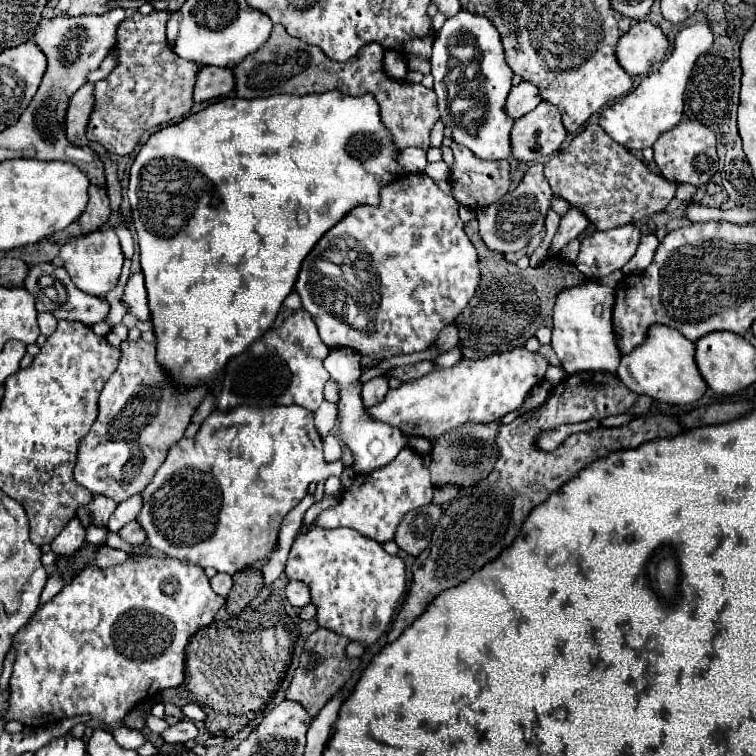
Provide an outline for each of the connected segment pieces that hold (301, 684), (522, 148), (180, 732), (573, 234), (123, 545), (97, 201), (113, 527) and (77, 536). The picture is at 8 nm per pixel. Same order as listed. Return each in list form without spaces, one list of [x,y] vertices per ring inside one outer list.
[[[317,628],[303,646],[301,658],[299,658],[299,666],[293,674],[293,680],[289,684],[289,690],[285,694],[287,700],[299,702],[301,706],[305,706],[307,714],[311,718],[315,718],[319,714],[319,710],[347,684],[347,680],[353,676],[353,672],[359,668],[359,658],[347,658],[345,654],[345,646],[351,640],[345,636],[339,636],[331,630],[323,630]]]
[[[541,102],[535,110],[515,120],[515,126],[511,130],[513,156],[525,162],[547,160],[559,152],[565,138],[567,132],[563,128],[557,106]]]
[[[183,718],[183,720],[179,720],[177,724],[173,724],[173,726],[169,726],[167,730],[163,730],[159,736],[161,736],[165,742],[169,742],[169,744],[185,744],[187,740],[197,738],[197,728],[195,728],[195,724],[193,724],[191,720]]]
[[[571,206],[569,212],[565,214],[565,218],[561,218],[561,224],[559,224],[559,230],[557,230],[555,238],[552,240],[549,254],[559,254],[561,248],[567,246],[573,238],[577,238],[587,226],[589,226],[589,218],[583,212],[579,212],[577,208]]]
[[[109,532],[109,536],[107,536],[107,544],[109,544],[109,546],[113,546],[113,548],[121,549],[129,554],[135,553],[135,551],[142,551],[144,548],[143,545],[138,547],[131,546],[127,544],[127,542],[123,542],[123,540],[119,538],[119,534],[111,534],[111,532]]]
[[[89,186],[89,204],[81,214],[81,218],[77,220],[81,224],[81,234],[91,234],[99,230],[109,220],[109,214],[111,210],[109,210],[107,190],[99,186]]]
[[[141,494],[131,496],[131,498],[127,498],[125,502],[121,502],[121,504],[115,508],[115,512],[111,514],[109,524],[107,524],[107,530],[111,530],[111,532],[119,532],[121,526],[125,526],[127,522],[135,520],[137,514],[139,514],[139,510],[141,510],[141,504],[143,504]]]
[[[73,518],[61,530],[61,534],[51,542],[51,550],[57,556],[69,556],[69,554],[73,554],[73,550],[77,550],[83,544],[85,544],[85,528],[77,522],[77,518]]]

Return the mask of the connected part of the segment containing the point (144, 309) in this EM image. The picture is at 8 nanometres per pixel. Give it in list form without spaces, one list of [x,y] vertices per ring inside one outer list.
[[[133,274],[125,286],[125,296],[123,302],[127,306],[127,312],[133,314],[137,320],[147,322],[151,318],[151,310],[147,304],[147,290],[145,290],[145,280],[143,274]]]

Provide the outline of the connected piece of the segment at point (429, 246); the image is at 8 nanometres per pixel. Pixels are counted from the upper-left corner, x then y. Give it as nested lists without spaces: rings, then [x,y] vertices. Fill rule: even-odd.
[[[419,172],[419,174],[405,174],[405,176],[397,178],[395,182],[391,182],[389,186],[385,186],[381,190],[381,204],[377,208],[373,208],[373,206],[357,206],[355,210],[351,210],[339,224],[335,224],[315,244],[315,248],[307,254],[307,258],[301,264],[301,272],[299,272],[299,278],[297,278],[299,282],[295,282],[295,292],[301,296],[303,308],[311,314],[313,322],[317,324],[321,340],[329,348],[347,346],[347,348],[357,350],[359,354],[377,354],[381,358],[391,358],[395,354],[413,354],[413,352],[427,350],[435,342],[437,334],[447,324],[451,324],[457,318],[457,314],[467,306],[467,302],[473,298],[473,294],[477,290],[477,284],[479,284],[477,252],[475,252],[473,244],[469,242],[469,238],[467,238],[465,230],[463,230],[463,222],[461,222],[457,210],[459,210],[459,204],[449,194],[441,192],[427,174],[423,174],[423,172]],[[327,262],[331,262],[331,264],[341,268],[341,276],[339,278],[331,280],[331,268],[327,268]]]

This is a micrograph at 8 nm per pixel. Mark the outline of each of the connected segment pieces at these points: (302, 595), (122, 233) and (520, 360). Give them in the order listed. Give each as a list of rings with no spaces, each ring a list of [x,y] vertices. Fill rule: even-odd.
[[[289,582],[285,586],[285,596],[293,608],[303,608],[309,604],[309,588],[303,582]]]
[[[119,224],[119,226],[115,228],[115,232],[117,232],[119,240],[121,240],[121,248],[123,248],[125,260],[129,260],[129,258],[133,256],[133,238],[131,238],[131,232],[129,232],[123,224]]]
[[[525,348],[483,360],[461,360],[447,370],[433,370],[419,380],[389,390],[379,404],[365,410],[369,418],[401,428],[405,436],[431,440],[469,420],[487,424],[521,408],[533,386],[543,380],[547,366],[549,362],[541,354],[533,354]]]

